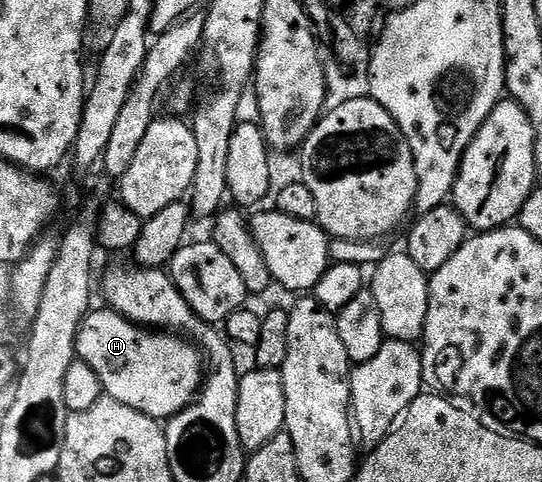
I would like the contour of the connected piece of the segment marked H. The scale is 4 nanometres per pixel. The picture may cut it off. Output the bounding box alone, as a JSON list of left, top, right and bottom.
[76,306,204,422]

